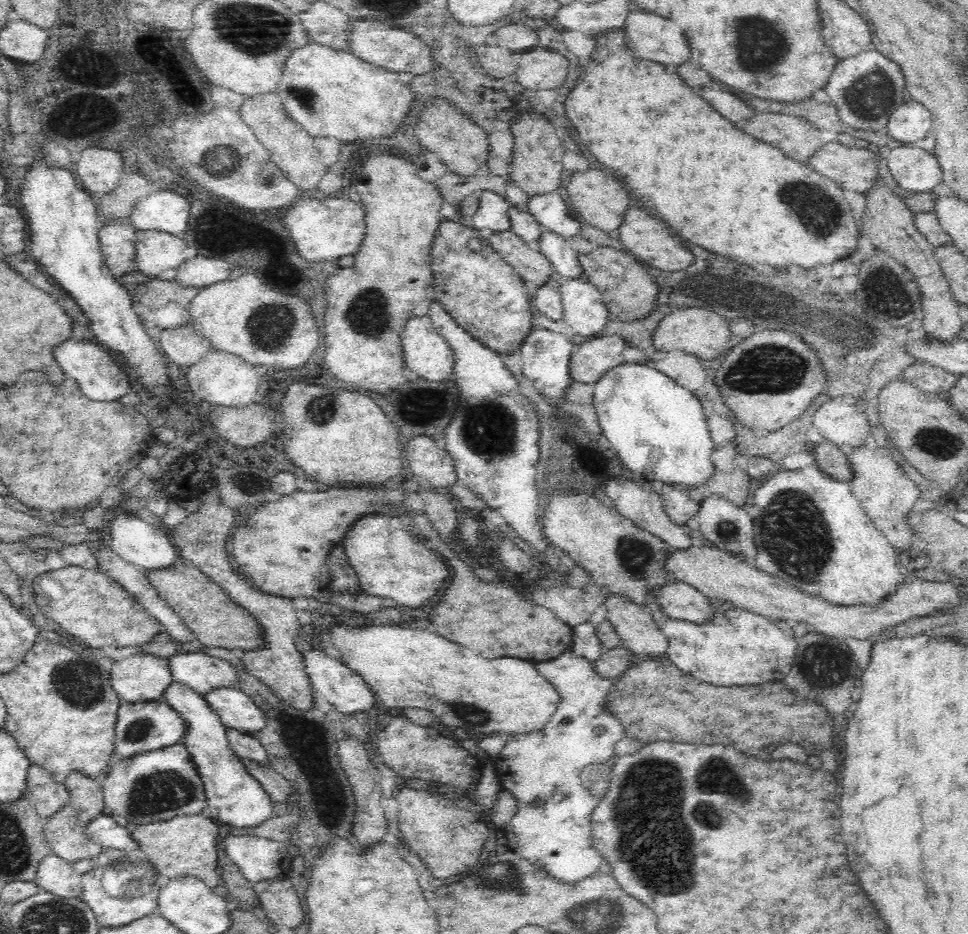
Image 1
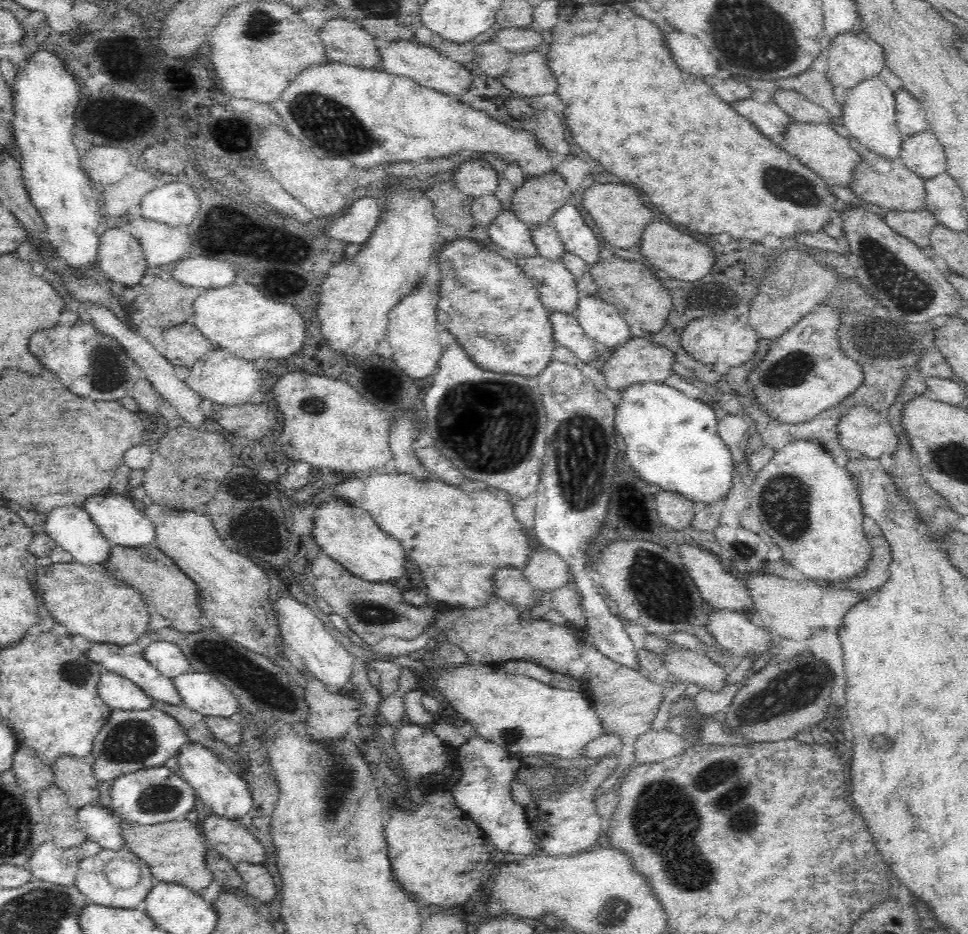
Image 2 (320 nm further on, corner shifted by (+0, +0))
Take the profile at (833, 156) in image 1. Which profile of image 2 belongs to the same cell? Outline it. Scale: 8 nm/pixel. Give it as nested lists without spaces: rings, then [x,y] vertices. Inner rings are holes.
[[[877,154],[874,158],[861,157],[852,169],[852,180],[848,187],[858,195],[860,200],[875,206],[884,206],[889,211],[914,212],[926,209],[924,183],[925,180],[910,170],[900,158],[890,159]]]

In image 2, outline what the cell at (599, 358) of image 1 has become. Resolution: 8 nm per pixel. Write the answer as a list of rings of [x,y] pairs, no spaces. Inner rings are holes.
[[[647,336],[632,337],[624,346],[617,346],[616,352],[608,362],[602,366],[602,374],[606,386],[612,390],[624,390],[628,385],[641,383],[642,381],[660,381],[664,383],[673,370],[673,354],[668,350],[656,346]]]

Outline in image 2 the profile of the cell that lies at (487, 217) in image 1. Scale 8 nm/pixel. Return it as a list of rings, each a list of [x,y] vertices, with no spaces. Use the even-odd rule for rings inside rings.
[[[502,209],[502,212],[479,233],[487,235],[490,241],[496,242],[501,248],[506,248],[515,257],[538,255],[529,225],[514,215],[512,210]]]

